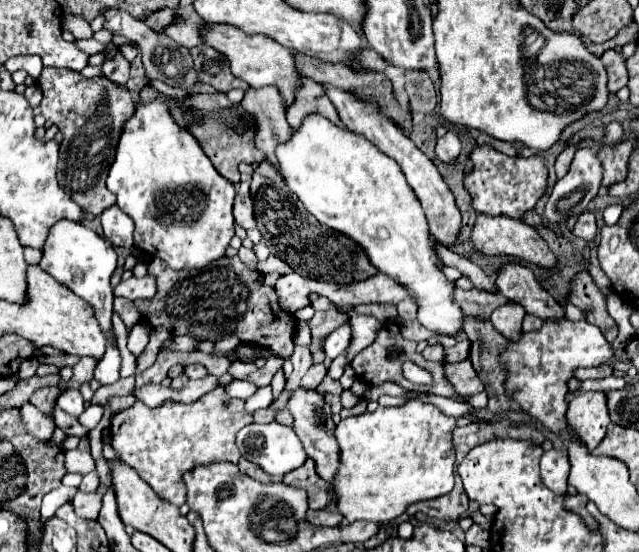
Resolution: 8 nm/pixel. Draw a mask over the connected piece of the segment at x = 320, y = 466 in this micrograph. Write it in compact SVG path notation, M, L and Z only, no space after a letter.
M298 388L292 394L286 410L292 412L292 416L294 416L294 432L302 440L308 456L314 460L316 474L328 484L328 490L330 490L330 506L334 506L338 498L332 492L332 484L334 484L334 476L336 476L338 466L340 466L340 448L338 448L338 440L334 436L334 422L332 422L330 406L326 406L324 398L316 390L302 390L302 388Z

